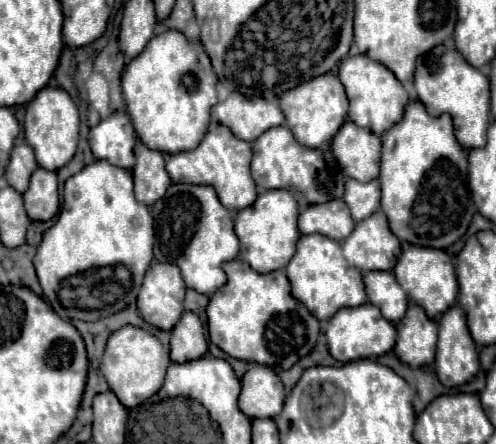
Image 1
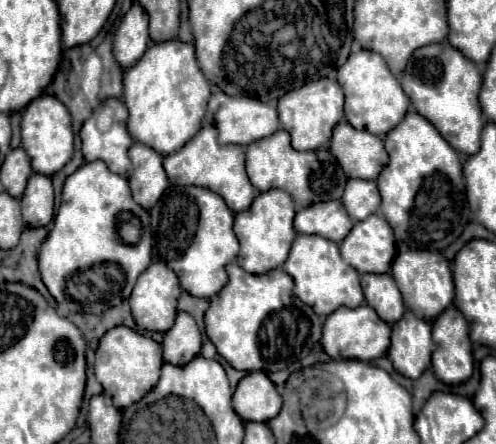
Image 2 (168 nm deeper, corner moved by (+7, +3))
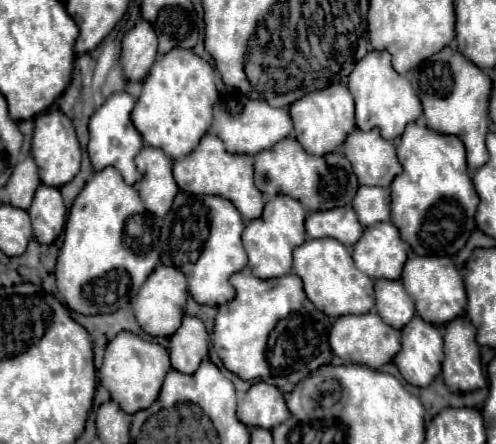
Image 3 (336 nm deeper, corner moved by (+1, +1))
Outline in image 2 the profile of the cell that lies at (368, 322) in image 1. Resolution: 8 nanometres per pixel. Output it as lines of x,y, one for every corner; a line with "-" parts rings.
367,304
357,306
357,308
341,306
325,318
321,344
333,360
339,360
339,356
341,356
341,358
357,358
363,362
371,362
371,360
375,360
387,352
389,330
391,330
389,324
383,322
381,318
377,318
377,314
371,306
367,306

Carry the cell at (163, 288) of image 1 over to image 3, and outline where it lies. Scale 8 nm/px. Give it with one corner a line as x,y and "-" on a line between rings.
161,264
145,280
143,288
139,290
139,296
135,296
131,300
131,306
135,310
134,316
137,318
139,326
149,336
171,336
171,334
175,334
175,330
179,328
179,324
185,316
183,310
185,310
187,296
189,296
189,292
187,292
187,280
185,280
183,272
179,272
177,268
169,268
169,266

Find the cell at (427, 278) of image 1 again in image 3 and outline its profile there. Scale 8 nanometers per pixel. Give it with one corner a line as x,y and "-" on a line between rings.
411,256
407,260
407,268
403,268
401,282
407,294
415,300
417,314
437,328
443,328
447,322
455,320
459,314
465,312
467,296
463,278
453,260
447,256

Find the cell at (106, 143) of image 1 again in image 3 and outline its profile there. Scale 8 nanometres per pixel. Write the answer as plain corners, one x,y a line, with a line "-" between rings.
117,92
117,94
111,94
103,106
91,116
89,120
89,146
87,146
87,152
89,152
89,158
91,158
91,164
93,168
99,172
107,166
113,166
121,172
121,176
125,178
125,182
129,186
133,186
135,182
139,182
139,170
135,168
135,156
139,154
139,150
143,148
143,138
141,134
137,132
137,128
133,126
131,122
131,110
135,108
135,98
127,92

